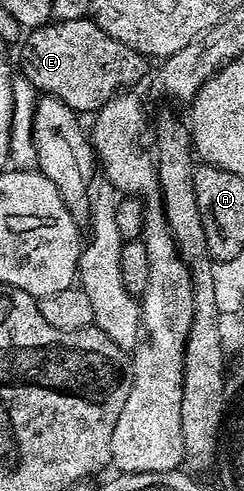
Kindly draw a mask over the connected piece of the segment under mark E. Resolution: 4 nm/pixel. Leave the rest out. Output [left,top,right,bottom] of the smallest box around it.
[20,17,144,115]

